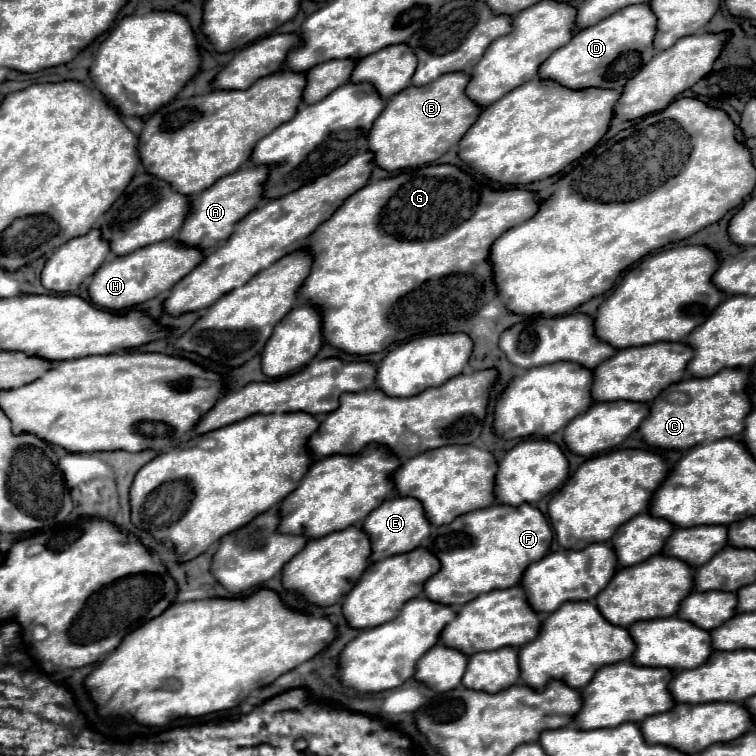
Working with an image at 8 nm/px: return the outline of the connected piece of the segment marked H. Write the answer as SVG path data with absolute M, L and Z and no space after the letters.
M172 238L138 248L136 252L130 252L126 256L112 256L100 266L100 270L94 274L94 280L88 286L92 304L106 310L124 310L130 306L138 306L170 290L192 268L196 268L196 264L204 260L204 256L206 252L192 252L188 244L184 244L184 248L176 248L176 244L172 244Z

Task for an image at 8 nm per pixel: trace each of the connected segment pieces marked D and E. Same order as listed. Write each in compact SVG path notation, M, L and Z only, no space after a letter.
M634 4L614 12L612 16L600 20L592 28L584 28L574 34L574 38L558 48L542 66L540 76L552 78L568 88L614 88L620 90L652 56L658 48L654 46L658 20L650 4Z
M392 496L368 514L362 528L372 540L372 560L382 560L384 556L402 554L402 552L410 552L410 550L418 548L422 544L422 540L428 538L432 524L426 518L426 512L424 512L424 506L420 500L416 500L412 496Z

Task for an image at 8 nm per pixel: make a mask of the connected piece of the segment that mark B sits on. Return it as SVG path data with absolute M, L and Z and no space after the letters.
M450 72L426 86L408 86L392 96L368 136L368 150L374 152L376 164L388 172L420 168L454 148L460 136L468 132L468 124L474 124L482 112L478 104L464 96L464 84L468 84L468 74Z

